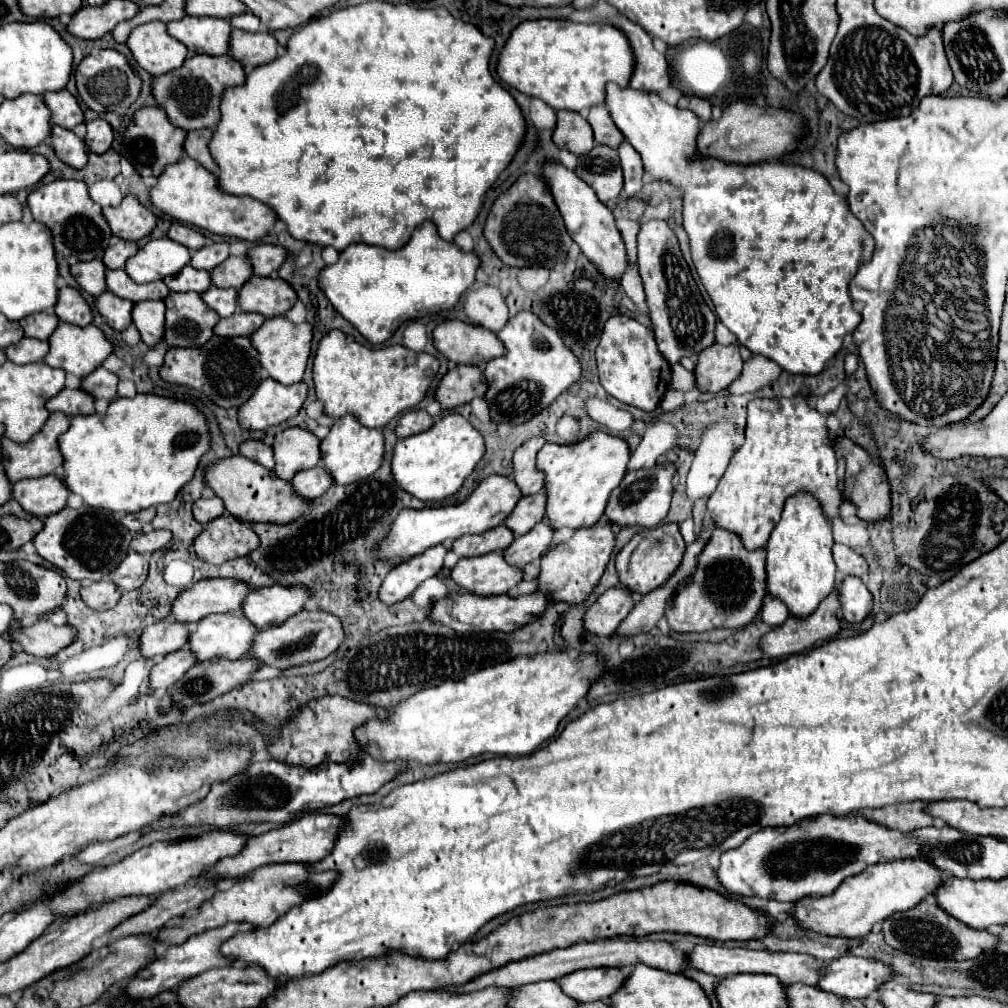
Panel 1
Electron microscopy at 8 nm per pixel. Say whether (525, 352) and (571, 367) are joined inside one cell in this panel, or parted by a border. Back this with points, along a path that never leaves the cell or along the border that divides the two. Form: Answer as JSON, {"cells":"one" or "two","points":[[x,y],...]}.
{"cells":"one","points":[[565,370]]}

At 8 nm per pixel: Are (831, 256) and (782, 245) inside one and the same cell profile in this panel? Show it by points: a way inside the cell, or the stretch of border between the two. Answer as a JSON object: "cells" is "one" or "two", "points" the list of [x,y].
{"cells":"one","points":[[806,254]]}

